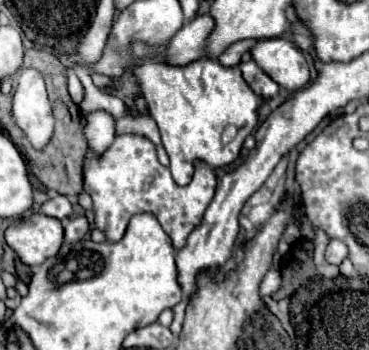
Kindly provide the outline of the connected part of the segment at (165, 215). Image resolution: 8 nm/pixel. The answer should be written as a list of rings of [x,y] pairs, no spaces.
[[[116,136],[114,144],[102,154],[102,160],[90,160],[84,166],[84,190],[94,202],[96,228],[104,232],[108,242],[118,242],[134,214],[148,212],[156,216],[164,232],[172,238],[174,250],[182,250],[188,242],[188,234],[200,226],[206,206],[214,198],[216,190],[214,170],[206,164],[196,166],[194,180],[188,186],[178,186],[170,170],[156,158],[156,146],[142,136]]]

